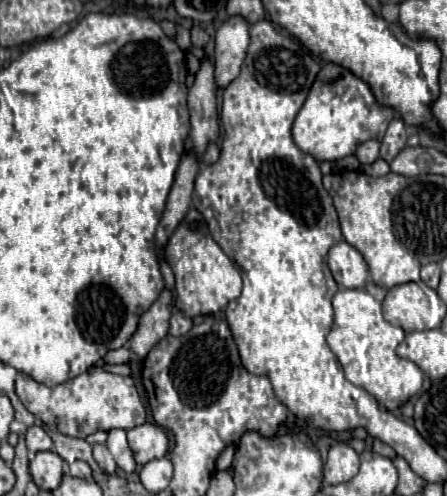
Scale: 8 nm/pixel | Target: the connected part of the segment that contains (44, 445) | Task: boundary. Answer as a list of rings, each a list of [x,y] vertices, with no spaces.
[[[36,423],[36,425],[28,427],[28,431],[26,431],[26,445],[28,445],[28,451],[32,451],[32,453],[48,451],[48,449],[52,449],[52,439],[48,437],[46,429],[40,423]]]

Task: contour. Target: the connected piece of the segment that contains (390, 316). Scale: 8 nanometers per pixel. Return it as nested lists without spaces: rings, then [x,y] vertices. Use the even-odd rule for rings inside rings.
[[[408,282],[392,287],[386,293],[382,311],[386,321],[402,327],[406,335],[412,333],[410,331],[428,330],[426,321],[430,315],[430,303],[426,299],[422,284]]]

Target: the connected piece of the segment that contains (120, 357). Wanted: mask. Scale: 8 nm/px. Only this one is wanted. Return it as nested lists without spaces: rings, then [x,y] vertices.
[[[126,347],[114,349],[114,351],[110,351],[110,353],[104,355],[104,361],[110,363],[110,365],[114,365],[114,363],[128,363],[128,359],[130,359],[130,351]]]

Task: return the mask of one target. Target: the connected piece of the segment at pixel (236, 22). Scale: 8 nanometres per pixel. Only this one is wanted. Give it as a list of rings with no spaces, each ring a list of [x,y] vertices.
[[[242,15],[228,17],[216,33],[216,83],[226,87],[240,73],[250,43],[250,25]]]

